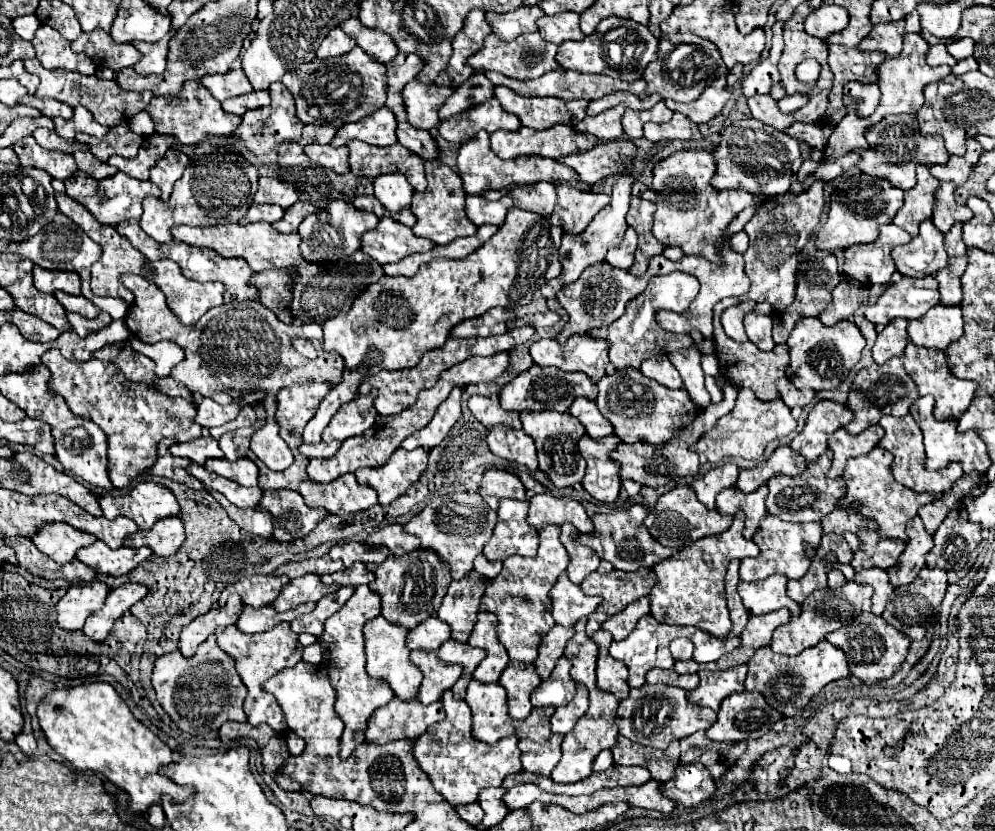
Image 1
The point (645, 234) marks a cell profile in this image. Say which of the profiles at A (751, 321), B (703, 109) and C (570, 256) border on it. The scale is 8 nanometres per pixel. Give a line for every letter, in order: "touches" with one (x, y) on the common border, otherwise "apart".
A: apart
B: apart
C: touches (628, 211)

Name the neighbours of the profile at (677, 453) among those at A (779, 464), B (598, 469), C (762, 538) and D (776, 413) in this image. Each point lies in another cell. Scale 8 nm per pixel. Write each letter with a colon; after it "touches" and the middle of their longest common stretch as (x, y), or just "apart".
A: apart
B: touches (615, 461)
C: apart
D: touches (709, 430)

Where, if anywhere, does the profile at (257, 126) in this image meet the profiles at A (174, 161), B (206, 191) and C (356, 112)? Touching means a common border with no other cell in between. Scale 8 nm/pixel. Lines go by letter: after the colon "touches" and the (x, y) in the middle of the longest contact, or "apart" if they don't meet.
A: apart
B: touches (239, 142)
C: touches (294, 102)

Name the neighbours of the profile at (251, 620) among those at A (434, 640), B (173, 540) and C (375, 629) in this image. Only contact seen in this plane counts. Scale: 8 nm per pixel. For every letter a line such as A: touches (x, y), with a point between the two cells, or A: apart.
A: apart
B: apart
C: apart

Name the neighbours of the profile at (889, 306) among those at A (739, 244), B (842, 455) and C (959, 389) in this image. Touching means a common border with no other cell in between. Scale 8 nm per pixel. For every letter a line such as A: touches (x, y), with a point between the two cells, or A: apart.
A: apart
B: apart
C: apart

